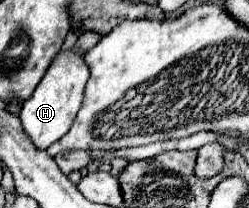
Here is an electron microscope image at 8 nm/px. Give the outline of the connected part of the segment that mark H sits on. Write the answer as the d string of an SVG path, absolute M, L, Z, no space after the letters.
M63 51L53 59L49 71L37 85L35 93L23 103L23 109L19 113L21 125L25 133L29 133L29 139L33 141L33 145L37 145L37 149L47 149L69 131L73 117L81 107L87 79L89 79L89 67L83 61L83 53Z

